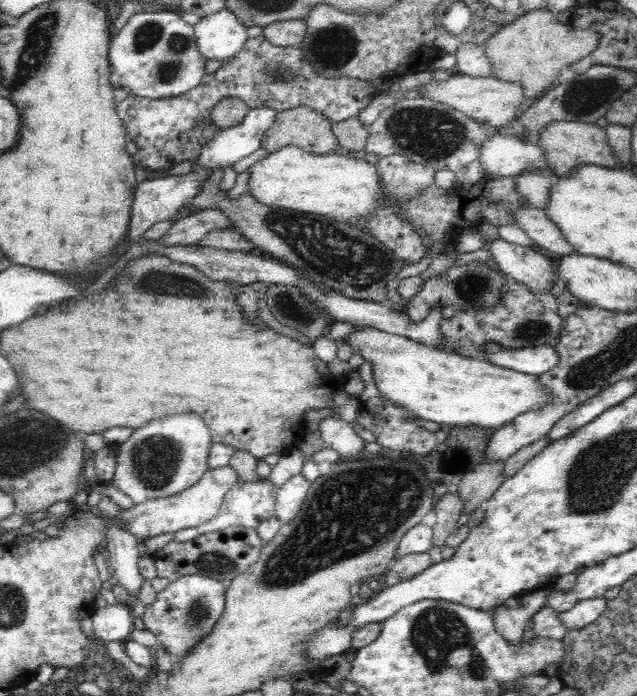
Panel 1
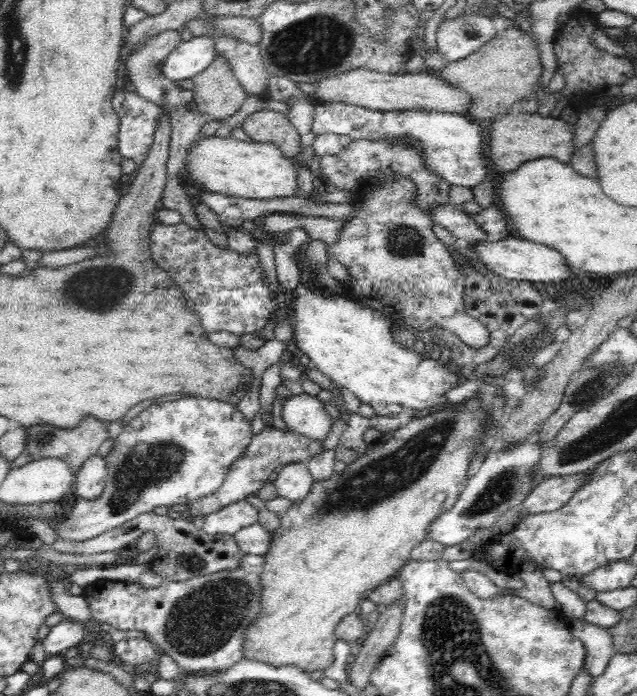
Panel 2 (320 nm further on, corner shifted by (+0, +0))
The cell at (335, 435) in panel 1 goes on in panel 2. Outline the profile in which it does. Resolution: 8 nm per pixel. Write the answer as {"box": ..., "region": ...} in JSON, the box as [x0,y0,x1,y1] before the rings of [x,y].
{"box":[281,393,330,440],"region":[[[306,393],[288,396],[282,404],[281,417],[287,428],[309,439],[325,440],[330,432],[330,418],[322,403]]]}

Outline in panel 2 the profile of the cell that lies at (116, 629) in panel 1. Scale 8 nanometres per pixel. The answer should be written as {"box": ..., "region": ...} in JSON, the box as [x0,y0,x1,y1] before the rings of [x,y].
{"box":[43,620,85,656],"region":[[[65,620],[50,628],[50,632],[43,640],[45,654],[47,656],[58,655],[69,648],[84,647],[85,626],[80,622]]]}

